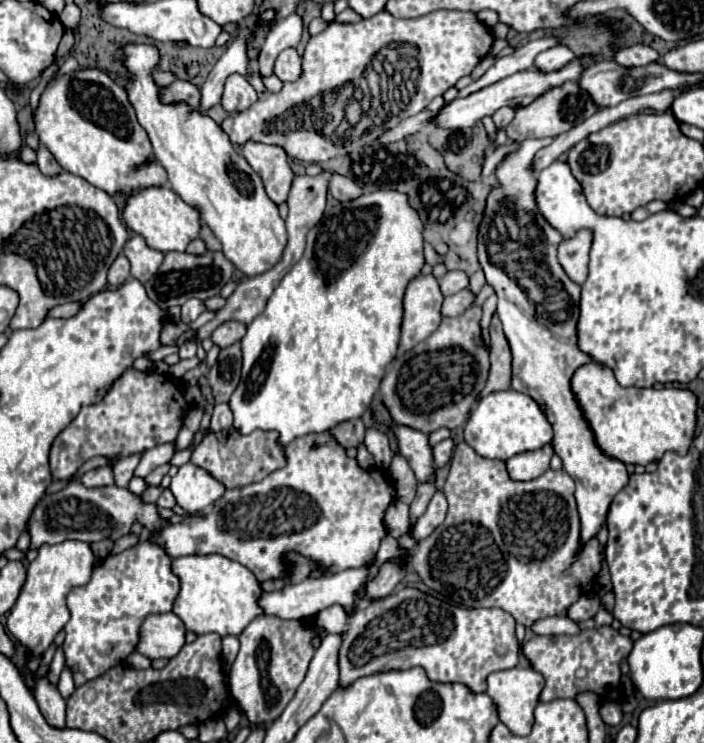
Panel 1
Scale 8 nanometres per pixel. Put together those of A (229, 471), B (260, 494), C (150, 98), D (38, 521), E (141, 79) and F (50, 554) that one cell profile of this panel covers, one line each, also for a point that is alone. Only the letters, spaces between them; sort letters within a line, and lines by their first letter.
A
B
C E
D
F

